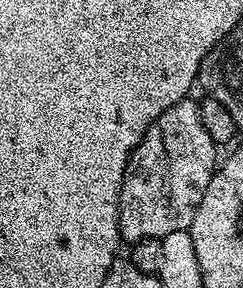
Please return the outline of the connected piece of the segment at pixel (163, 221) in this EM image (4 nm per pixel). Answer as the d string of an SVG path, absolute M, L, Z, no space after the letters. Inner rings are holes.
M192 99L174 103L146 131L144 138L138 143L133 153L128 155L128 166L120 188L120 236L125 242L148 241L151 237L161 239L174 231L191 230L192 220L198 211L198 203L202 203L202 195L206 195L206 187L210 187L210 179L216 174L218 146L206 131L202 123L200 106Z

